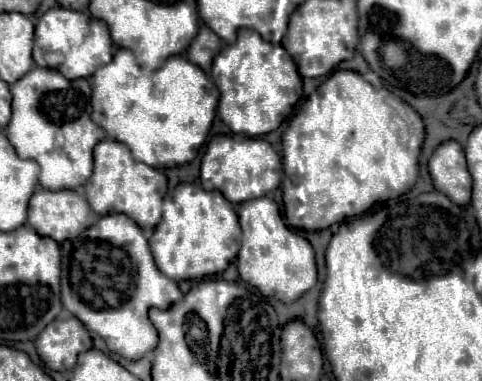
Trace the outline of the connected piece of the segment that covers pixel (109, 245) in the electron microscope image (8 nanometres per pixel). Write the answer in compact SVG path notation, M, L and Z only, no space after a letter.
M107 214L97 224L81 232L75 240L61 244L61 302L67 312L79 318L87 330L99 334L107 348L127 360L139 360L157 346L157 332L147 318L149 308L169 308L183 298L175 280L163 276L151 256L147 238L141 228L123 214Z

